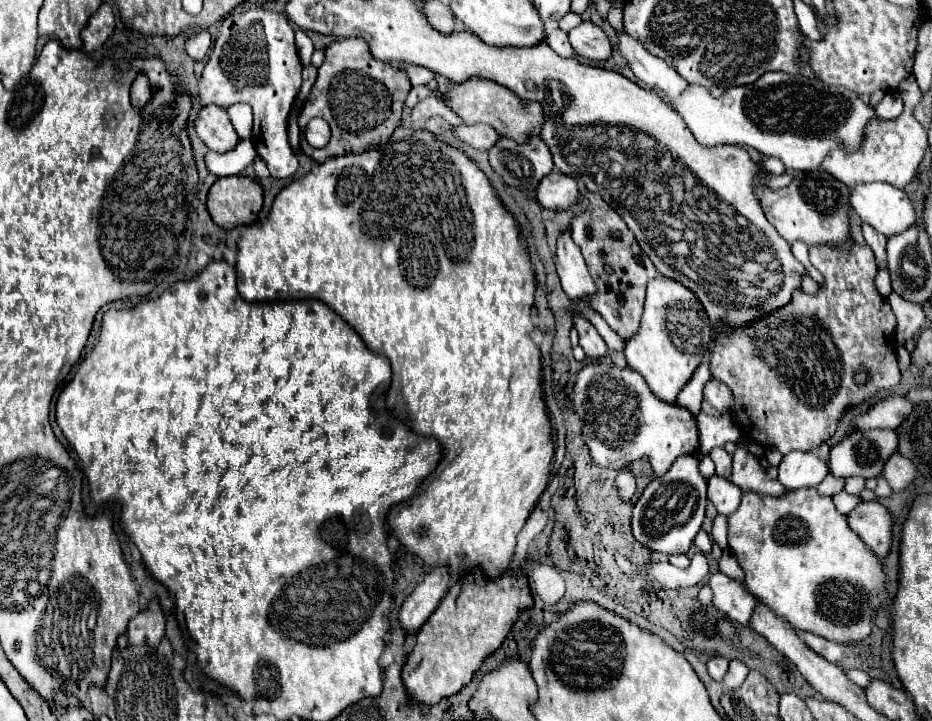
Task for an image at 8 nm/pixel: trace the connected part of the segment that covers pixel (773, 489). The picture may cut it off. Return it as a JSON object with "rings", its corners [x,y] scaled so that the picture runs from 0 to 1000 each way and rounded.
{"rings":[[[792,613],[792,624],[785,632],[788,646],[785,646],[785,669],[796,677],[798,682],[813,682],[813,685],[824,685],[824,688],[841,688],[845,685],[845,677],[837,671],[835,666],[826,666],[815,646],[815,641],[800,624],[798,613]]]}

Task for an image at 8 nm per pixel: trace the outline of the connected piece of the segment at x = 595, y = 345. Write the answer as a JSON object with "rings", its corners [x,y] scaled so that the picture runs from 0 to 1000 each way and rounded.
{"rings":[[[618,438],[616,441],[616,452],[620,455],[622,480],[627,483],[629,494],[633,499],[646,499],[652,491],[652,480],[646,472],[646,466],[642,463],[642,458],[629,441],[624,441],[624,438]]]}

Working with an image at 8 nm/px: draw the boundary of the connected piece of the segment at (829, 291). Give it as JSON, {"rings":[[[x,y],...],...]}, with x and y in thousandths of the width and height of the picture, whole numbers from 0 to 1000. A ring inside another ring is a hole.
{"rings":[[[916,338],[912,350],[906,350],[903,344],[888,344],[888,341],[882,341],[882,344],[869,344],[869,363],[876,374],[882,377],[884,383],[884,397],[878,402],[876,411],[869,411],[865,405],[852,405],[850,408],[850,419],[845,422],[845,427],[837,427],[837,433],[830,433],[828,438],[822,438],[820,444],[813,444],[811,449],[805,449],[803,455],[796,455],[796,458],[781,458],[777,455],[768,472],[766,472],[766,483],[762,488],[762,510],[764,510],[764,519],[768,527],[781,533],[781,538],[788,544],[788,569],[785,569],[785,577],[788,583],[794,588],[794,599],[796,599],[796,607],[800,610],[809,610],[822,621],[833,621],[835,627],[839,630],[845,630],[850,624],[871,624],[880,616],[886,616],[899,588],[901,588],[901,580],[903,574],[927,558],[929,552],[938,549],[940,544],[944,541],[955,541],[959,538],[964,530],[966,530],[966,513],[964,513],[964,505],[961,505],[961,491],[959,491],[959,452],[961,452],[961,441],[957,436],[957,427],[953,422],[951,413],[946,413],[940,399],[938,399],[938,383],[942,377],[942,366],[940,366],[940,358],[938,358],[938,350],[933,341],[923,341],[923,338]],[[918,510],[931,510],[931,519],[933,519],[933,530],[927,535],[927,538],[918,538],[918,533],[914,533],[914,516],[918,516]]]}

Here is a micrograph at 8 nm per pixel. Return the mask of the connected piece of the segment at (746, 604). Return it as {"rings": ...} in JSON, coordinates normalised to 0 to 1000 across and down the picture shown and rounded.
{"rings":[[[775,793],[764,796],[760,810],[766,821],[766,840],[779,854],[783,854],[783,860],[796,868],[805,868],[805,857],[813,832],[798,813]]]}

